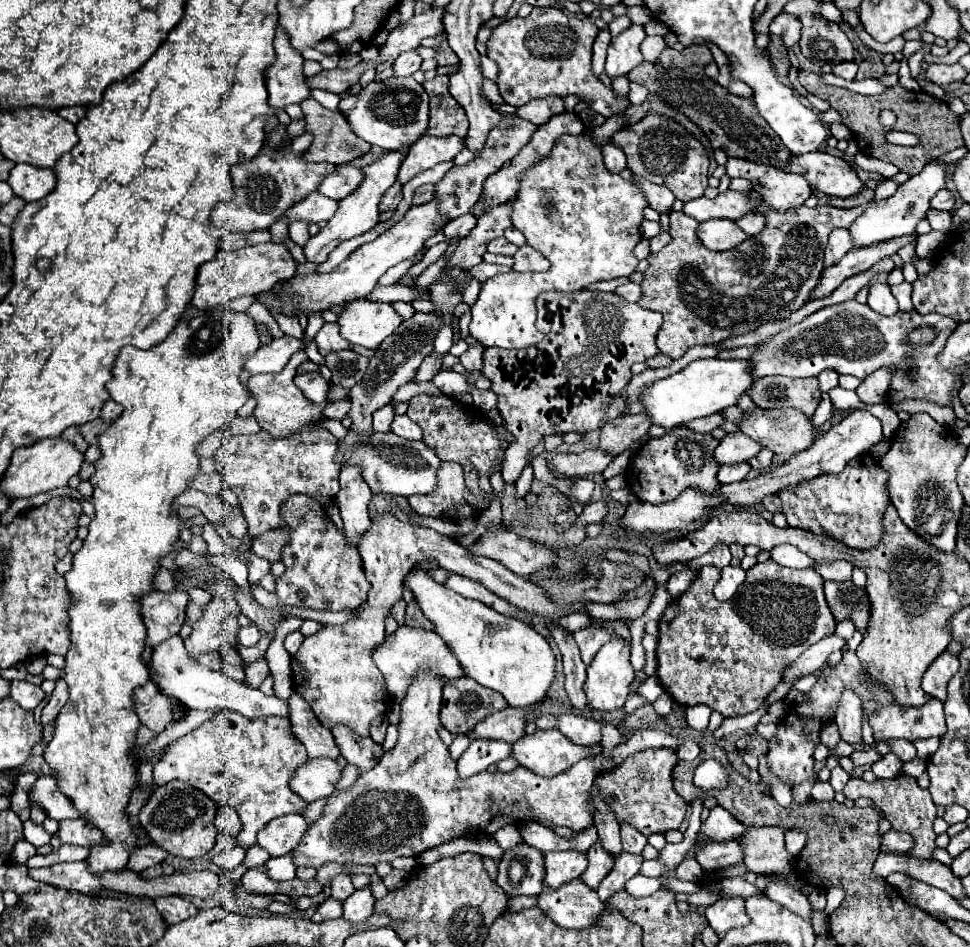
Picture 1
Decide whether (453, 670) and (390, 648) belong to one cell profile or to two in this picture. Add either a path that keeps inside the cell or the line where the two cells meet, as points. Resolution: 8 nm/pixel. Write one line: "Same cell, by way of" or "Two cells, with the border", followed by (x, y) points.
Same cell, by way of (422, 652)

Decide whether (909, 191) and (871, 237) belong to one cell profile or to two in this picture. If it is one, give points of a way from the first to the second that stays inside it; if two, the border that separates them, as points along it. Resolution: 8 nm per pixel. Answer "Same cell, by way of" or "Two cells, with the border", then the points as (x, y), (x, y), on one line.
Same cell, by way of (888, 211)

